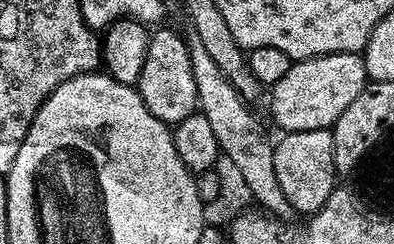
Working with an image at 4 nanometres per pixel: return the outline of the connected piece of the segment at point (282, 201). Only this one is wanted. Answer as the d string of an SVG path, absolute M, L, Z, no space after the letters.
M186 22L183 27L183 38L189 51L190 66L193 69L193 79L197 86L198 110L205 115L205 119L211 124L212 132L215 132L220 152L235 165L246 187L260 204L262 210L274 215L276 220L288 223L298 218L296 208L285 198L281 189L281 183L277 180L277 173L273 166L274 144L267 139L262 125L258 119L251 115L250 106L232 87L221 69L210 58L209 53L198 38L194 26Z

